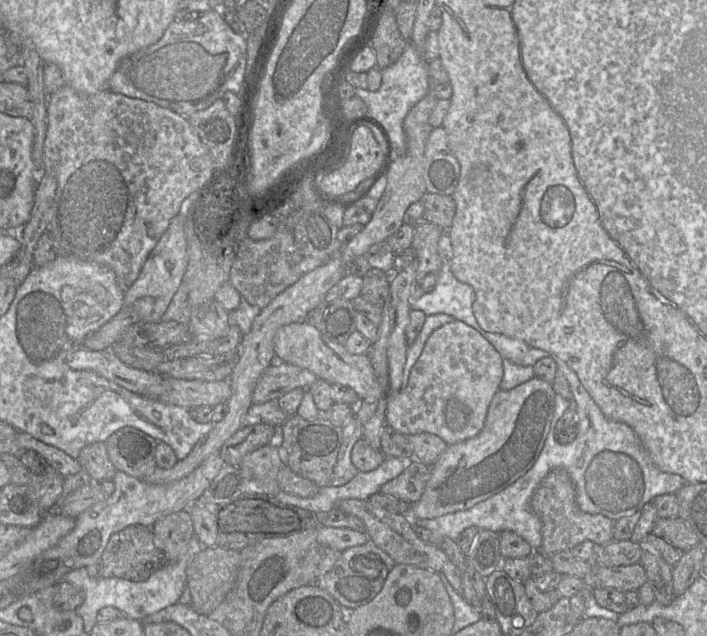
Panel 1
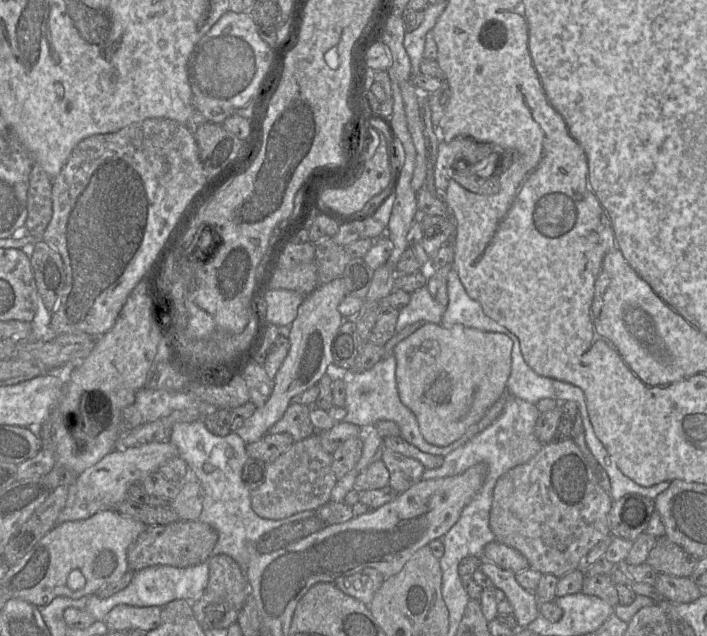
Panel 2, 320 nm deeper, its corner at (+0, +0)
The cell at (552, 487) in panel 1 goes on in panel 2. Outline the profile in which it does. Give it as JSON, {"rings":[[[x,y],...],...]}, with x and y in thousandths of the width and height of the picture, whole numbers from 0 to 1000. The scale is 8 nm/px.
{"rings":[[[808,690],[782,692],[768,697],[765,708],[754,720],[744,728],[719,739],[703,755],[697,770],[692,827],[700,843],[700,849],[734,866],[747,881],[750,893],[767,903],[781,903],[792,909],[808,898],[822,893],[825,879],[833,866],[861,841],[861,805],[867,789],[863,778],[847,763],[818,701]]]}

